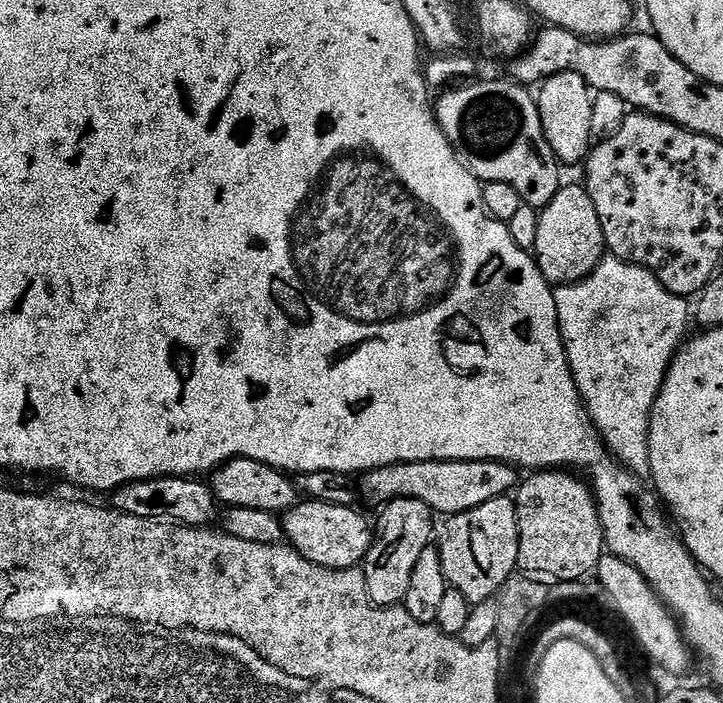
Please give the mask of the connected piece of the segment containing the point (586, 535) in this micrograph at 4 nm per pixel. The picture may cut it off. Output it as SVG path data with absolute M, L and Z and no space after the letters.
M536 470L529 476L514 492L520 531L519 571L556 582L591 577L606 554L604 527L593 489L568 470Z

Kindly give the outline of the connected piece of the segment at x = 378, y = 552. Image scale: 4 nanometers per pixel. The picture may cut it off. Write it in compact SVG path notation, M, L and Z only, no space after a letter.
M400 498L398 500L391 500L389 504L383 505L379 509L380 517L374 520L374 535L372 537L372 545L367 554L365 554L362 561L362 567L364 569L364 577L366 578L366 590L368 591L368 599L376 605L377 608L390 608L393 606L403 605L406 598L406 589L410 587L410 578L414 575L414 565L418 563L418 558L422 554L422 550L426 550L430 547L434 540L434 532L432 536L432 519L434 519L434 513L430 506L426 506L426 502L421 500L415 500L414 498Z

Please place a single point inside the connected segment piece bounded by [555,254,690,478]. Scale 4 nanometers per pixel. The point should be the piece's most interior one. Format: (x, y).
(621, 328)

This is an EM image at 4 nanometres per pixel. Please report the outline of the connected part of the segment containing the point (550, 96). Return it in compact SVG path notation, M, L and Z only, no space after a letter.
M562 71L561 74L554 74L550 78L544 80L537 89L536 97L539 106L539 113L542 117L542 128L546 133L546 140L550 144L550 148L554 150L556 159L565 167L580 165L587 159L592 141L592 126L594 124L594 97L592 89L580 74L573 71Z

